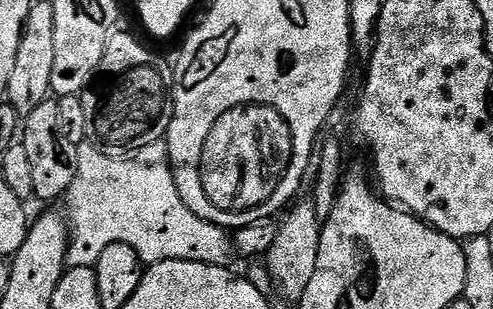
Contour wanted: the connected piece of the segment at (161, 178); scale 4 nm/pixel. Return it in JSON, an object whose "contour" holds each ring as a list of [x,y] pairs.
{"contour":[[[164,141],[150,143],[131,155],[113,155],[91,143],[85,143],[76,146],[76,154],[78,171],[66,194],[67,212],[70,214],[69,266],[94,267],[98,263],[98,255],[102,255],[110,243],[119,241],[134,247],[145,266],[163,261],[197,261],[227,266],[228,260],[234,257],[233,238],[220,226],[194,215],[190,207],[182,203],[182,195],[178,195],[178,187],[174,183],[172,165],[168,162],[168,146]]]}

